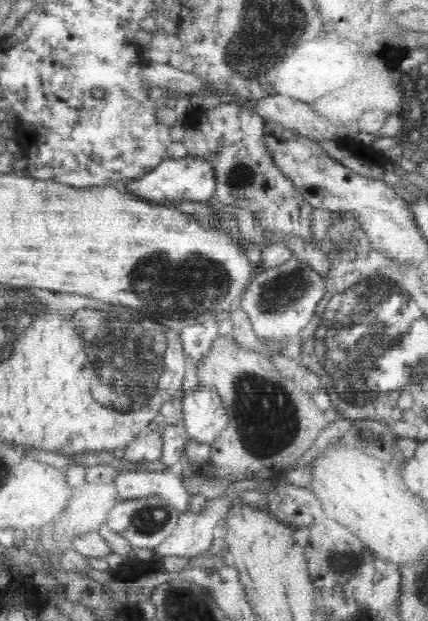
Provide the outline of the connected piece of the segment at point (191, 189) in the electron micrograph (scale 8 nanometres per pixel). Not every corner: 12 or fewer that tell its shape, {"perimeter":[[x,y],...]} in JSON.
{"perimeter":[[188,155],[163,160],[122,184],[153,204],[216,201],[209,162]]}

